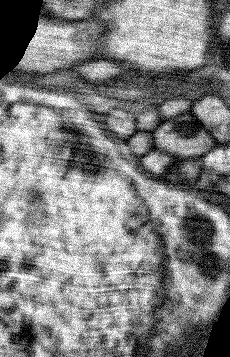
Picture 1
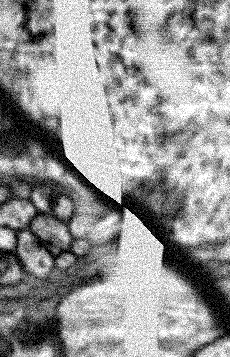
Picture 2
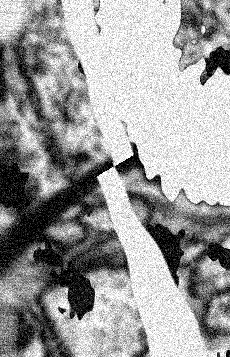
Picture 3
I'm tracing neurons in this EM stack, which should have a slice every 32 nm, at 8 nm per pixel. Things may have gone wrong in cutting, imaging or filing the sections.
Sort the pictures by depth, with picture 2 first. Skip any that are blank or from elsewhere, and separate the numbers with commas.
2, 1, 3

